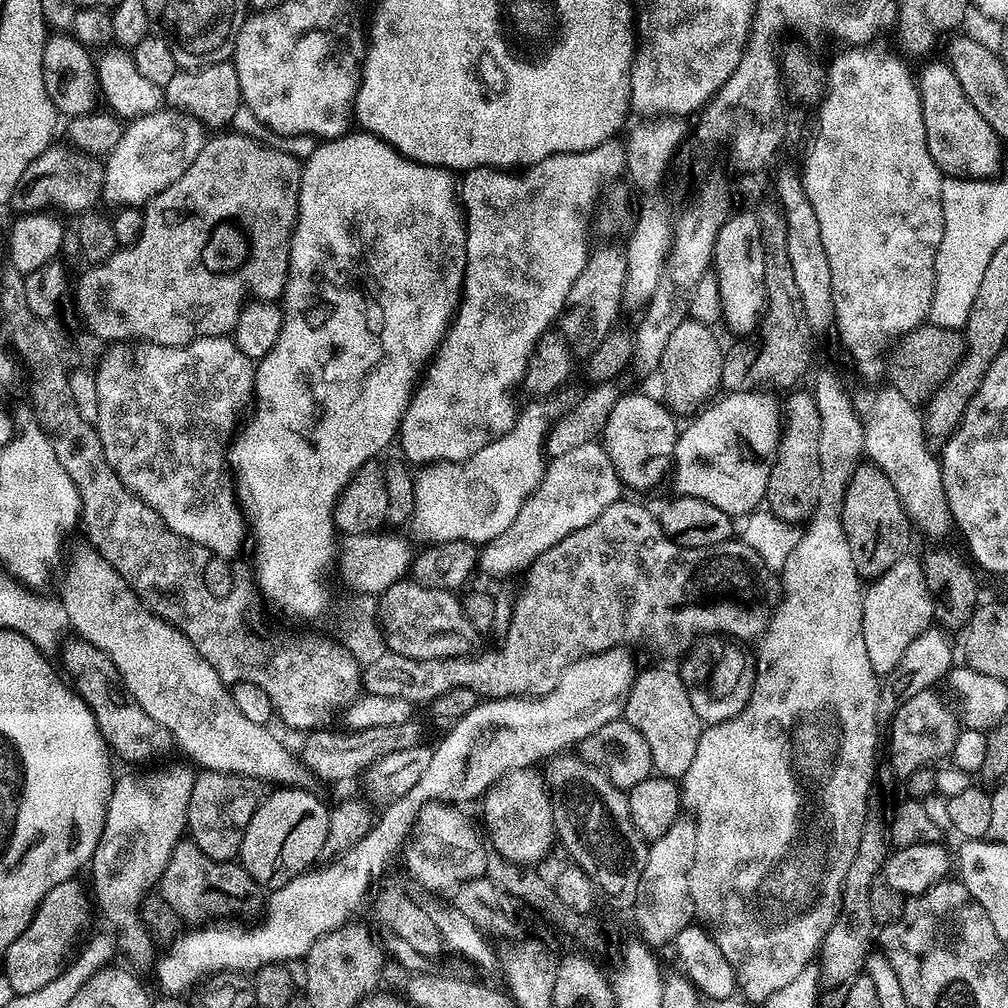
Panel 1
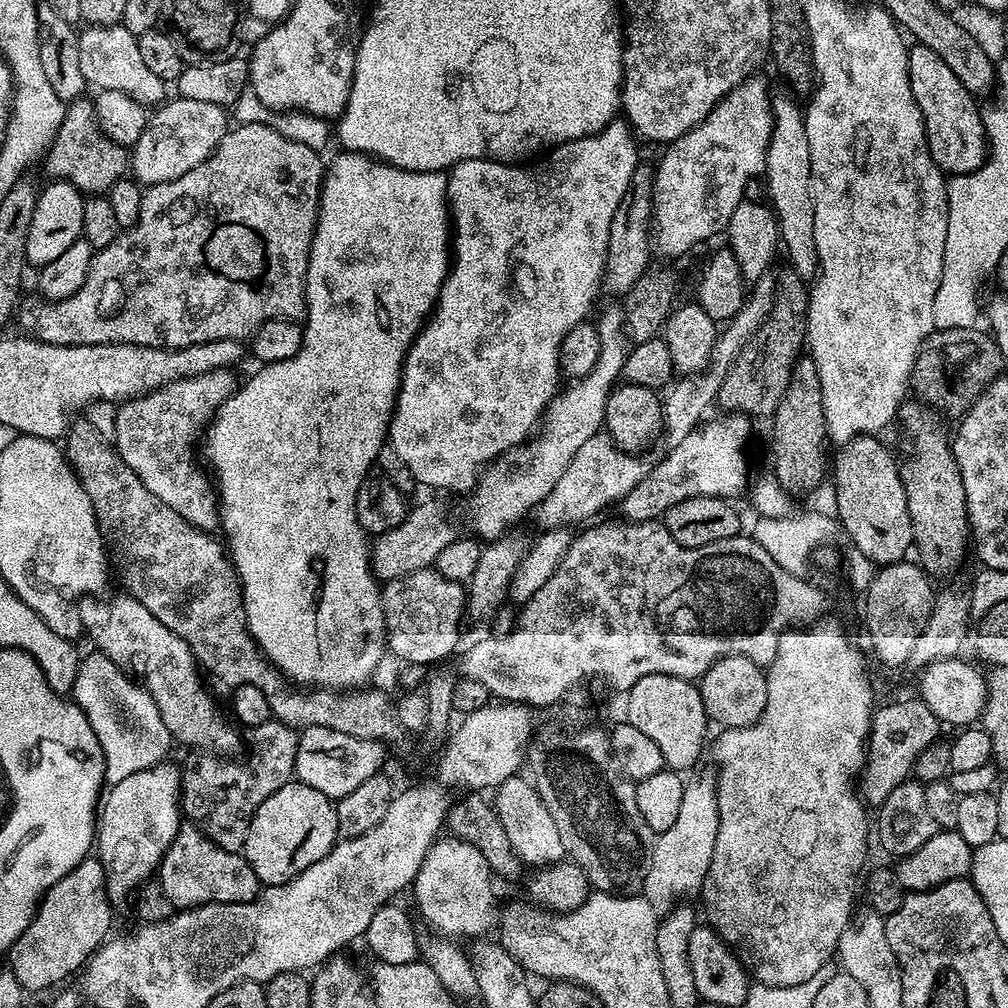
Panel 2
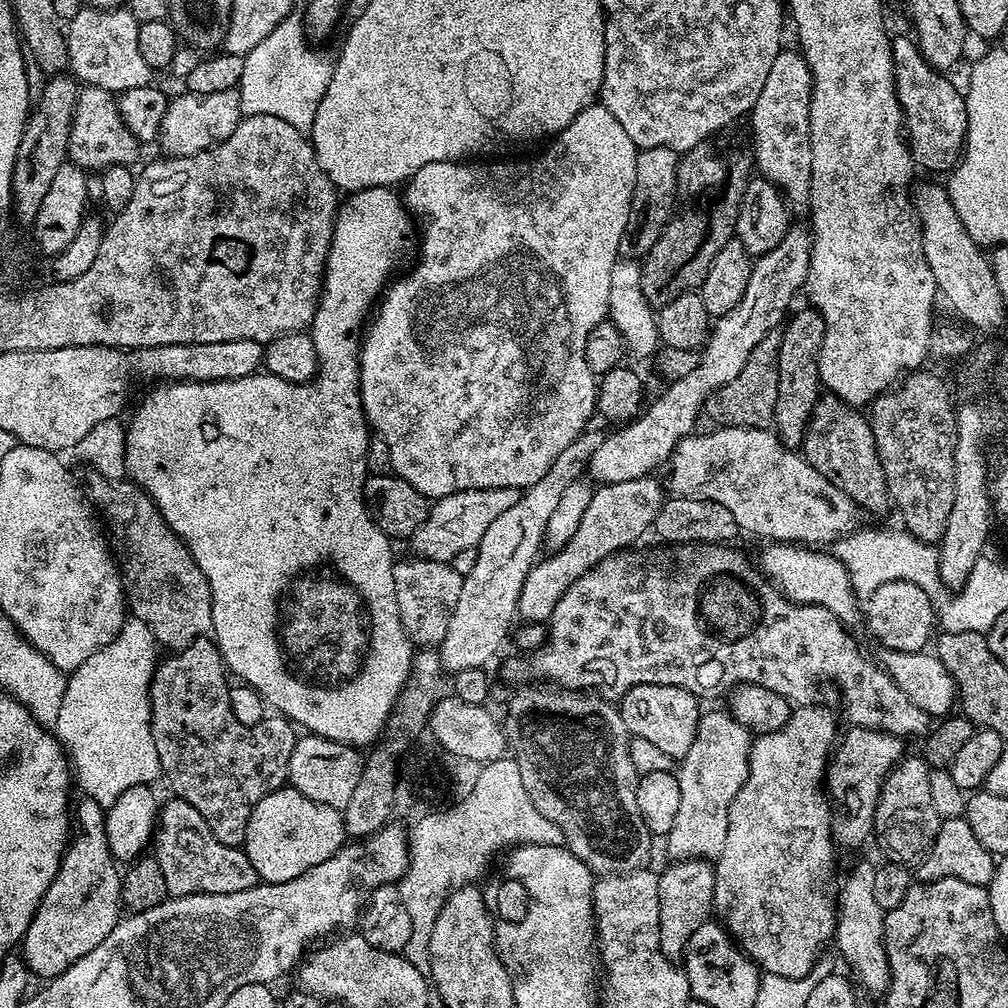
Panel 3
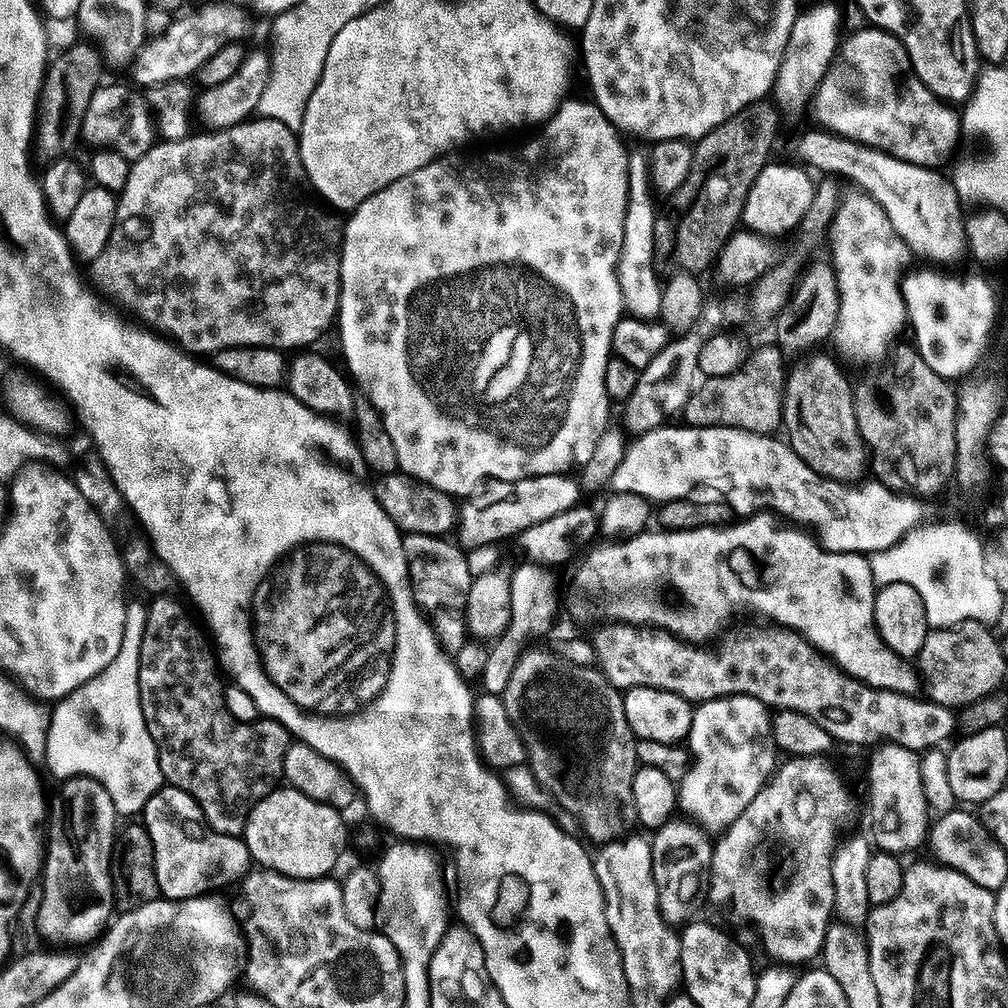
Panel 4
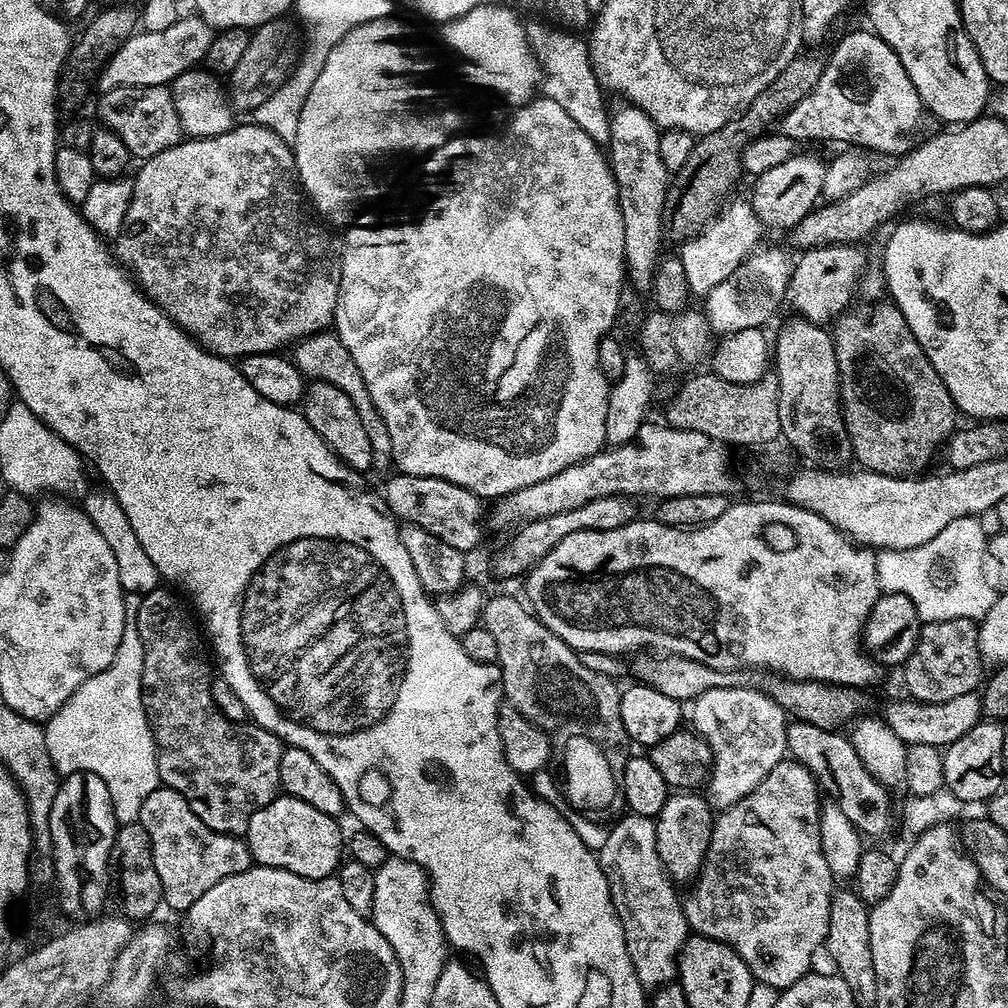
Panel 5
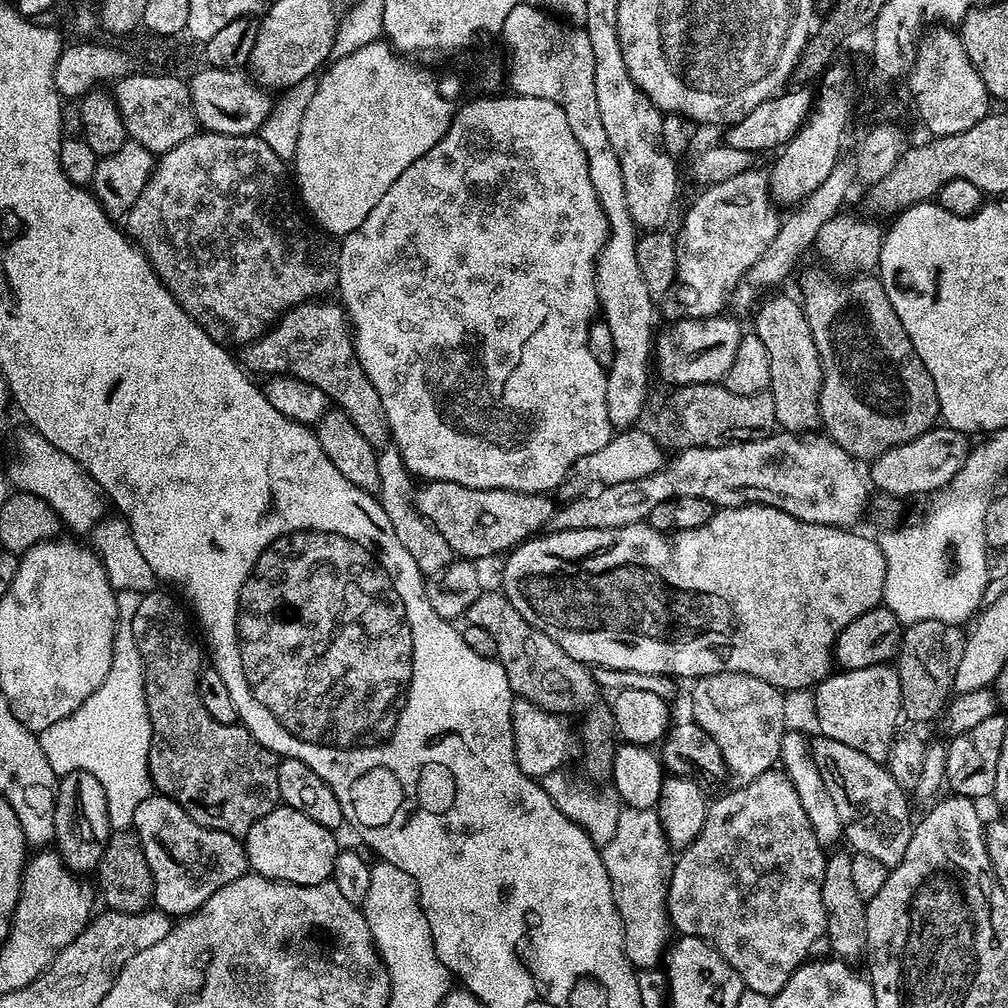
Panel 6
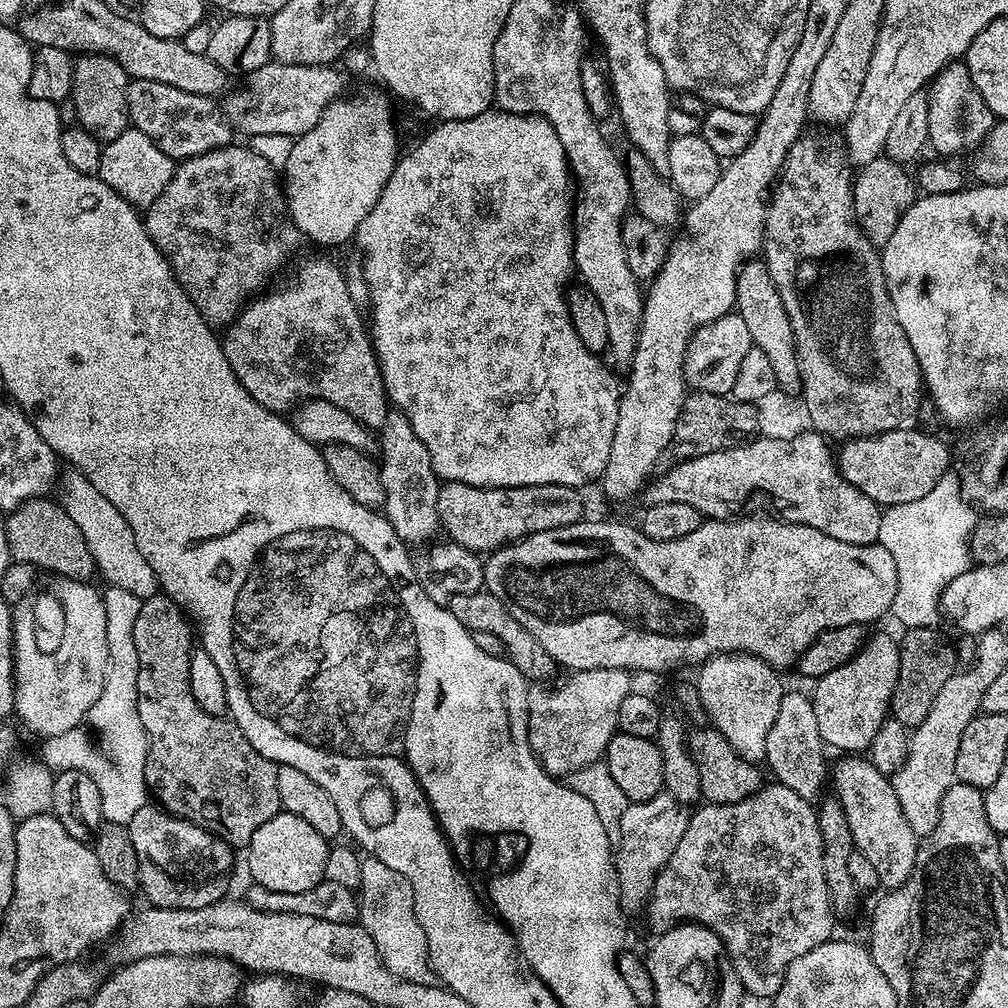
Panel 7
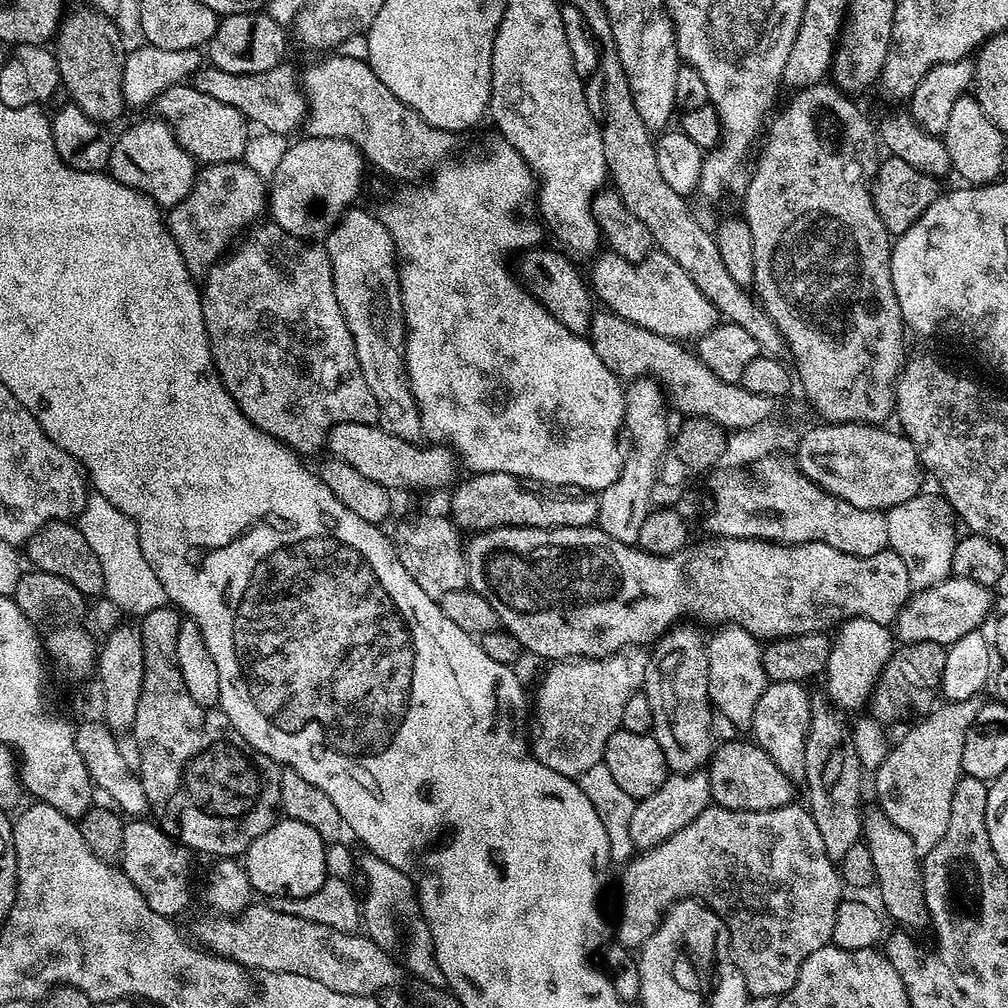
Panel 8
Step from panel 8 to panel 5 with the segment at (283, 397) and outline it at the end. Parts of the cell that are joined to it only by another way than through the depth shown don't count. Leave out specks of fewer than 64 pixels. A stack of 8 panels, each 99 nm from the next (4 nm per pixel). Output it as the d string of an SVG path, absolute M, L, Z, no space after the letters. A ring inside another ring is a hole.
M332 330L315 332L312 336L295 341L295 348L294 363L299 372L303 372L305 377L312 380L322 380L338 386L338 390L342 390L342 394L346 394L350 398L350 402L354 402L354 410L358 410L358 418L362 418L362 426L370 437L372 468L378 470L378 468L389 467L391 469L394 461L390 430L386 430L386 422L382 422L382 414L378 414L378 406L374 406L374 398L370 398L370 390L366 390L362 370L358 370L354 358L350 358L350 350L346 350L346 346L342 346L339 336Z

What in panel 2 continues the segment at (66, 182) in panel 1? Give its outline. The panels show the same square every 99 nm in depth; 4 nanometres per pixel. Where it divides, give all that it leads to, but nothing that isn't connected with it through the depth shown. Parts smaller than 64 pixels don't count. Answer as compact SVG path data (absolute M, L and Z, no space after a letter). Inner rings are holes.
M81 98L67 105L66 115L58 134L46 153L49 177L69 180L85 194L104 194L119 180L125 179L130 168L130 152L125 145L114 142L98 126L96 106L91 99Z

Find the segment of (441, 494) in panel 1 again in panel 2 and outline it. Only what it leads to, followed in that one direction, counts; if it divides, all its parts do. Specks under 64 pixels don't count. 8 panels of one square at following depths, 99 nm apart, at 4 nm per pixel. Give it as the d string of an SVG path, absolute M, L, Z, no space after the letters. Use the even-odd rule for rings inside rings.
M620 306L606 309L601 314L600 320L595 321L595 325L600 335L600 357L596 368L590 370L588 376L569 383L569 388L567 385L556 393L542 417L542 431L515 449L516 460L508 461L508 458L501 458L495 461L477 479L475 488L471 489L473 528L471 531L477 537L488 542L503 537L509 531L508 524L516 523L528 511L531 513L546 498L546 494L554 490L554 482L558 482L558 478L562 476L574 454L578 453L596 432L604 428L604 407L608 395L621 379L620 371L623 368L625 371L629 363L630 339L629 333L624 328L623 310Z

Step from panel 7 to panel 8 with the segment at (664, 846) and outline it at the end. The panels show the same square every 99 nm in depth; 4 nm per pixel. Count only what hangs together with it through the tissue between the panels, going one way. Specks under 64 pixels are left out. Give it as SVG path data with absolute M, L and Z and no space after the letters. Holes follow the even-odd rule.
M707 771L669 775L667 782L658 790L654 790L650 798L637 803L630 817L629 836L633 849L656 848L666 842L666 838L682 830L682 826L690 826L690 822L694 822L694 818L698 818L698 814L702 814L702 810L706 810L711 804L712 795Z

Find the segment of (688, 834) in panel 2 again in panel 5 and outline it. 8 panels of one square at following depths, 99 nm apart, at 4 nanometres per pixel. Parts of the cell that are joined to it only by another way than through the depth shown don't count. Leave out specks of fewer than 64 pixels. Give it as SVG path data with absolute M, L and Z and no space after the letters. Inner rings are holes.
M755 686L715 688L706 690L701 696L696 697L691 701L690 708L693 724L691 727L706 741L712 751L712 774L706 785L706 799L713 809L723 810L746 798L746 794L750 794L754 786L758 786L758 782L762 782L762 778L766 778L766 774L785 759L788 752L790 720L784 708L778 706L778 702L774 702L774 698L770 698L767 692L761 692Z

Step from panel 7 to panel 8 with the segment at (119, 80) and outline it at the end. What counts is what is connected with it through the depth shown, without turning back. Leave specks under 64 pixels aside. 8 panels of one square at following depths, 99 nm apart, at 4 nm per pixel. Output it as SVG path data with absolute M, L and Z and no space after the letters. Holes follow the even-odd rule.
M91 6L76 8L60 21L54 37L54 51L58 62L61 85L69 91L71 103L99 124L111 125L111 120L126 112L122 94L122 66L126 63L124 40L116 29L113 17Z

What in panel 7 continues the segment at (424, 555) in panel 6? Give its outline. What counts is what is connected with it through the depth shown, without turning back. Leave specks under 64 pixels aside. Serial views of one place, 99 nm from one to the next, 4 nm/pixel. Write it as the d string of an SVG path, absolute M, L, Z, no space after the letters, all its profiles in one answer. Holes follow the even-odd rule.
M390 410L386 414L386 422L382 422L378 430L378 452L382 486L386 490L383 515L387 516L390 526L394 526L398 538L405 544L420 546L431 541L435 537L432 535L441 531L438 518L441 481L432 465L430 450L422 446L422 438L414 434L414 426L410 426L410 418L406 418L404 412Z

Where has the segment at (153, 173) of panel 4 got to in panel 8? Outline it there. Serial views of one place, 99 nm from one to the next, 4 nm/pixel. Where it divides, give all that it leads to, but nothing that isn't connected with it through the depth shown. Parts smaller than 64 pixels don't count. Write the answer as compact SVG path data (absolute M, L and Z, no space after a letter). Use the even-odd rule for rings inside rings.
M244 163L203 165L196 173L190 194L166 212L168 229L188 269L194 274L207 272L233 247L241 233L253 227L263 217L260 215L265 215L267 202L265 177L254 174Z

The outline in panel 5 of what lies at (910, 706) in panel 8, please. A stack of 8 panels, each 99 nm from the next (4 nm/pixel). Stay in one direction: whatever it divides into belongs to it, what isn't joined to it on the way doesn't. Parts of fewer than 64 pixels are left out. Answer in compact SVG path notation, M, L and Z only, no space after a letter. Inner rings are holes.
M954 618L953 620L929 620L921 623L920 633L916 639L916 645L914 650L908 656L907 660L902 665L902 671L904 671L904 688L909 697L917 702L923 702L925 704L945 704L950 702L950 698L958 698L958 694L966 694L967 692L976 692L981 687L982 678L980 675L983 674L985 665L982 663L980 658L980 651L978 650L978 624L977 621L971 620L970 618Z

